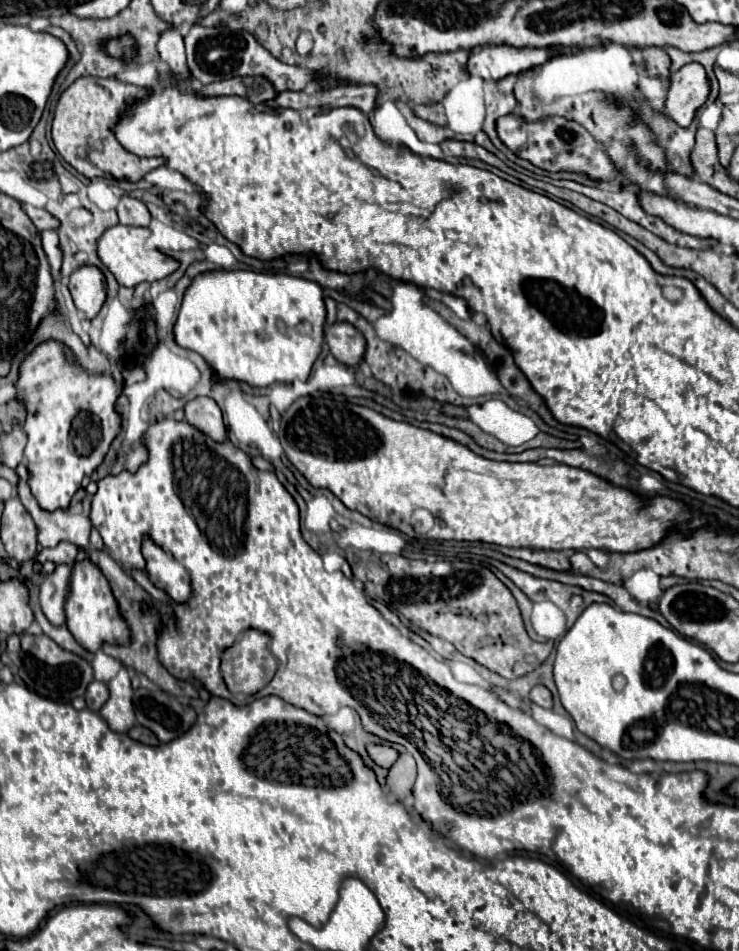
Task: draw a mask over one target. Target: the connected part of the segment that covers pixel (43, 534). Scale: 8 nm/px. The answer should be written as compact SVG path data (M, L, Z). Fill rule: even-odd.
M18 465L16 475L18 475L18 485L16 485L18 497L36 523L38 543L42 547L56 547L60 541L70 541L70 543L84 547L84 550L88 551L88 535L90 535L90 527L92 527L90 515L88 515L91 508L90 499L84 498L82 511L78 513L78 517L70 511L56 511L56 513L40 511L36 499L32 499L32 493L28 491L26 467Z

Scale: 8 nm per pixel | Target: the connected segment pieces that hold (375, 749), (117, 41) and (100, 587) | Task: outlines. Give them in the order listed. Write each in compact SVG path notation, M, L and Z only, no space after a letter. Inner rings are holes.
M368 745L366 751L368 751L370 759L376 765L384 767L384 769L388 769L396 761L396 757L398 757L398 751L394 751L392 747L382 747L382 745Z
M124 33L124 35L120 35L120 37L112 37L112 39L102 41L102 43L100 43L100 49L102 49L106 55L110 55L110 57L114 57L114 59L118 59L118 61L124 61L124 63L132 61L132 59L136 57L136 53L138 53L136 39L134 39L132 35L128 35L128 33Z
M86 557L84 561L72 563L70 589L64 603L64 613L66 613L66 627L70 629L78 645L82 645L90 653L100 651L104 643L110 643L110 645L130 643L130 627L126 619L120 615L120 607L116 603L116 597L112 595L110 583L100 571L100 567L90 561L90 557Z

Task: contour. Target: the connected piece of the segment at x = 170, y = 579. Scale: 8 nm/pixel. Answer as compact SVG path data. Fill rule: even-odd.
M144 537L142 555L146 559L148 579L174 603L186 603L192 597L190 573L180 561L174 559L170 551L156 545L150 537Z

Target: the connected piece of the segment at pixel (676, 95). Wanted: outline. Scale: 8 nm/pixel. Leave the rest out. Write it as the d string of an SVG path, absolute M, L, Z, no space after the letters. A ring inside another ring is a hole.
M688 63L670 77L664 115L676 121L680 127L688 127L696 109L706 101L710 83L702 65Z

